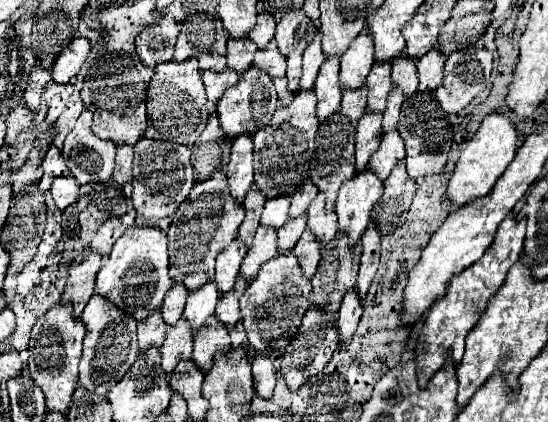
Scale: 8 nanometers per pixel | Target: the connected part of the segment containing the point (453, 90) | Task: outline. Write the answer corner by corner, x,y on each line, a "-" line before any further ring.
464,48
448,56
444,80
436,90
438,104
448,114
458,114
486,86
492,72
492,54
484,48

